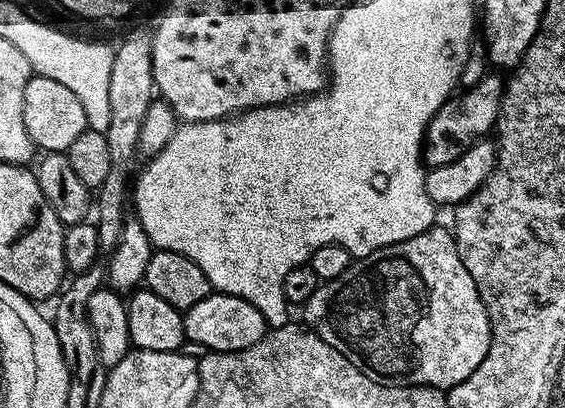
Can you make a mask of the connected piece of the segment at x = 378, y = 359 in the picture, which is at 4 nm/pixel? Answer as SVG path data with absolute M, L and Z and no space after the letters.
M440 224L430 226L419 236L411 236L411 240L384 246L371 252L365 258L350 261L347 272L343 272L343 276L335 276L335 280L321 282L318 285L311 300L303 304L303 310L305 310L306 320L304 321L308 329L314 330L320 338L327 340L327 344L331 344L336 350L346 354L359 369L372 374L378 380L402 386L436 386L439 390L448 391L449 387L459 384L467 376L471 376L471 372L475 372L477 365L487 356L489 341L493 335L485 305L475 288L475 280L471 280L471 272L463 268L463 260L459 256L459 248L457 241L453 238L452 229L444 230Z

